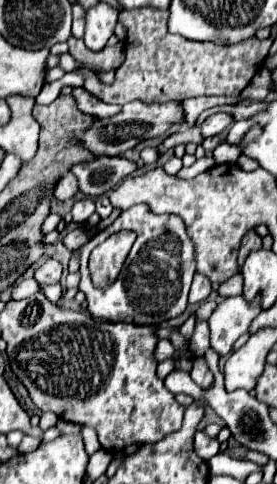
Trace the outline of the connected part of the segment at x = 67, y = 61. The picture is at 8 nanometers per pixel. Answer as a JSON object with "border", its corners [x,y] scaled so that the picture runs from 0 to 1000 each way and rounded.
{"border":[[[249,107],[213,114],[213,122],[213,136],[235,149],[256,149],[289,138],[314,140],[318,145],[329,145],[336,149],[343,147],[343,140],[336,140],[332,136],[278,128],[278,124],[271,124]]]}

